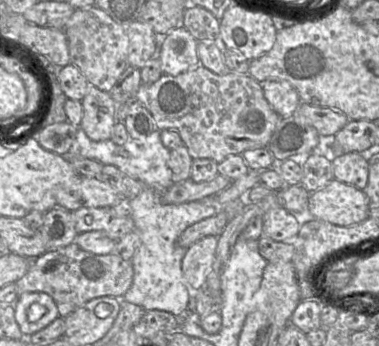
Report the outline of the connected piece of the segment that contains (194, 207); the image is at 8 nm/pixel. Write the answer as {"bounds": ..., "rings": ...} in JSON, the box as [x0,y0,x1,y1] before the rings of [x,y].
{"bounds":[121,188,224,316],"rings":[[[145,188],[128,199],[138,235],[138,246],[131,264],[133,282],[121,299],[140,306],[145,311],[161,310],[175,316],[183,316],[194,311],[194,300],[212,271],[217,247],[217,237],[205,237],[187,248],[178,245],[178,238],[190,225],[211,217],[224,209],[216,202],[188,202],[166,204],[161,196],[151,188]]]}

